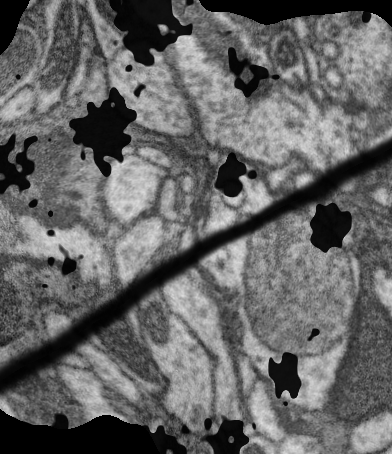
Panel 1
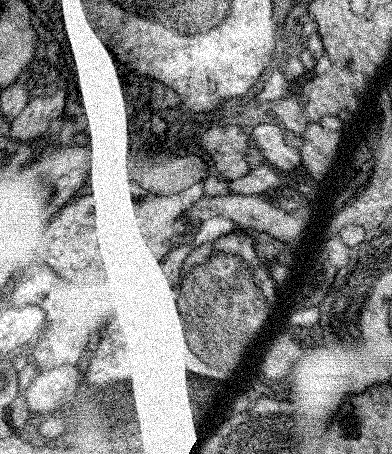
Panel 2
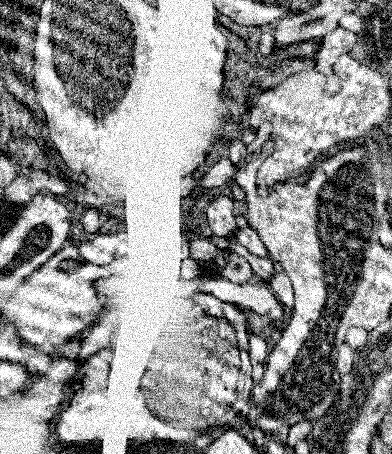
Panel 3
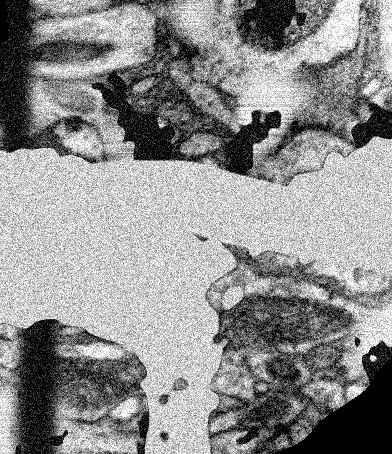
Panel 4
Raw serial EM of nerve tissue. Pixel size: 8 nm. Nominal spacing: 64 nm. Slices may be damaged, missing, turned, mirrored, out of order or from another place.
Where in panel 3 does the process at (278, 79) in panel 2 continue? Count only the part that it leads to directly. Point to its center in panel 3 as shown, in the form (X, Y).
(222, 172)

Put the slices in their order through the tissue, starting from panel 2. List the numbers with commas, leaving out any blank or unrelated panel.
2, 3, 4, 1

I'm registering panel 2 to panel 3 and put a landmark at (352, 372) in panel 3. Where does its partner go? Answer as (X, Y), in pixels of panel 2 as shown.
(349, 268)

